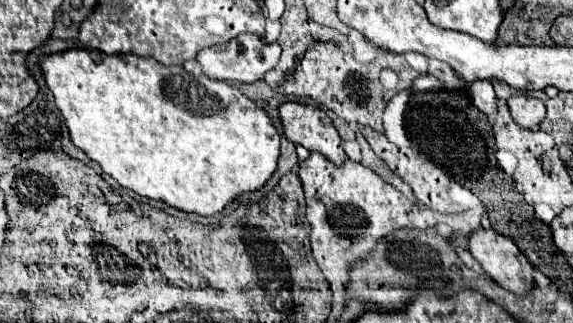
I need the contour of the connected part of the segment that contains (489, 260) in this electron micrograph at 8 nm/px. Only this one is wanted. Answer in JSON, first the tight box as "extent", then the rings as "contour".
{"extent":[467,227,533,295],"contour":[[[479,227],[479,229],[471,231],[467,247],[469,247],[469,253],[479,261],[479,265],[483,267],[483,271],[493,281],[497,281],[503,289],[507,289],[511,293],[517,293],[517,295],[527,293],[531,289],[531,285],[533,285],[533,277],[531,277],[533,265],[525,259],[525,255],[517,249],[517,245],[509,237],[497,233],[491,227]]]}

